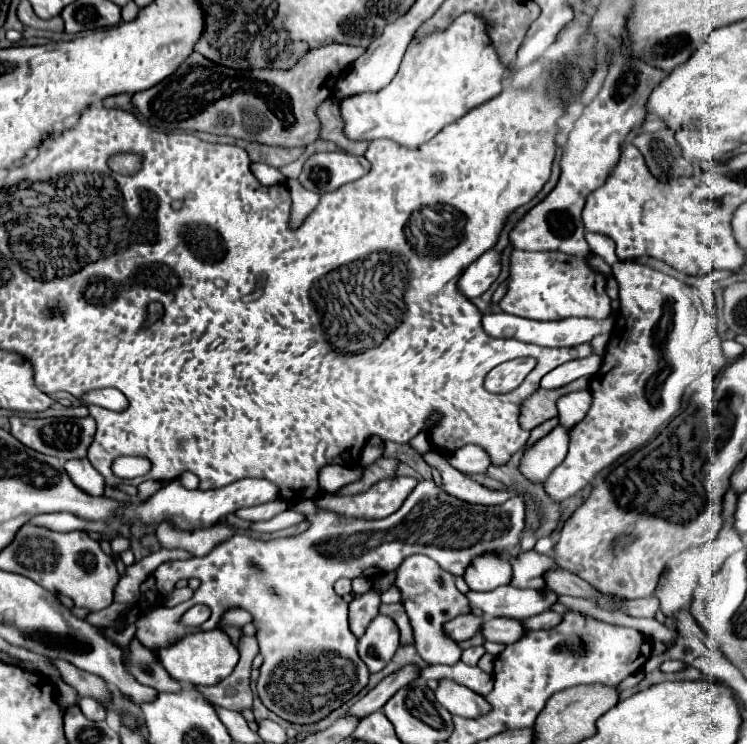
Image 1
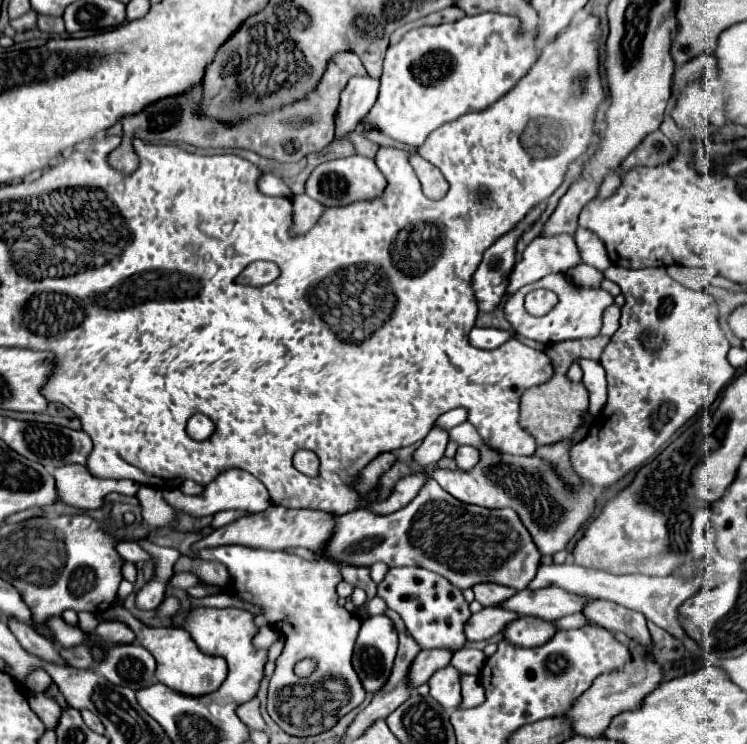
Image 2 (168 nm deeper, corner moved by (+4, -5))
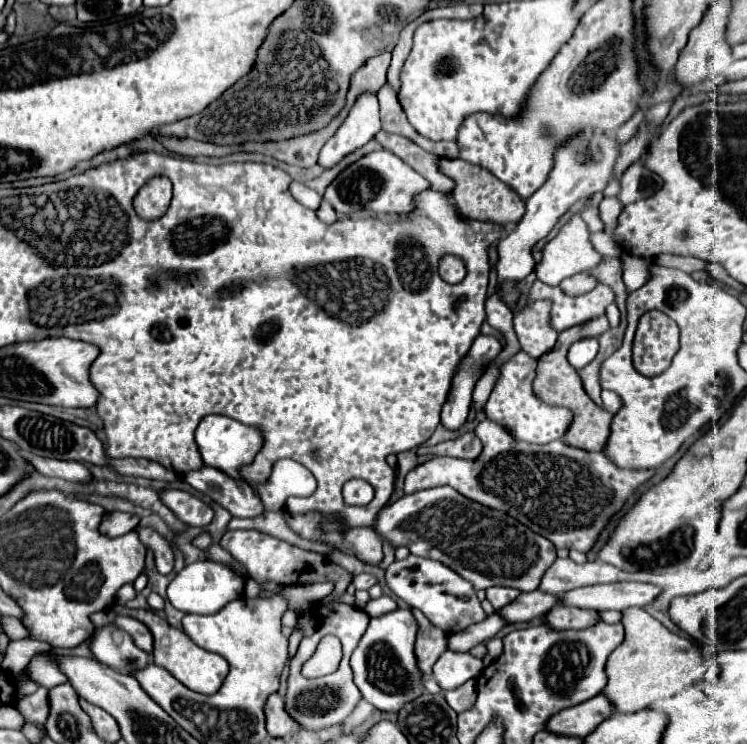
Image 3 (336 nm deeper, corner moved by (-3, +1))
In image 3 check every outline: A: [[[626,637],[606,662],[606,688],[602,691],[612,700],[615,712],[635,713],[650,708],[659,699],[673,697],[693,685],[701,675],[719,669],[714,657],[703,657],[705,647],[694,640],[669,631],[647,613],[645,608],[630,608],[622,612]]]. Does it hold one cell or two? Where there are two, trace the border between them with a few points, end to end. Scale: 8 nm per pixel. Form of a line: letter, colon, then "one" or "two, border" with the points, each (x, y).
A: one

